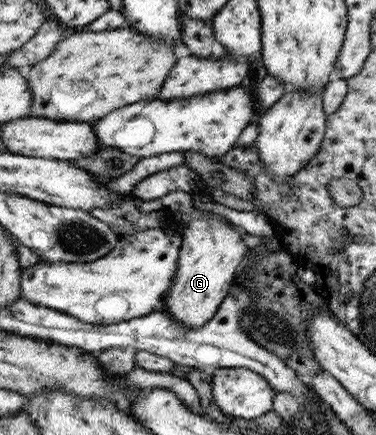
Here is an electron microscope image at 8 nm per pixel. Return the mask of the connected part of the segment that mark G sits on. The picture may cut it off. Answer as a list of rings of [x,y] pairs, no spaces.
[[[209,216],[187,221],[182,237],[180,261],[170,293],[166,292],[164,312],[170,313],[184,327],[198,329],[214,318],[222,301],[232,290],[233,279],[236,277],[246,250],[250,249],[246,239],[240,235],[241,229],[229,222]]]

